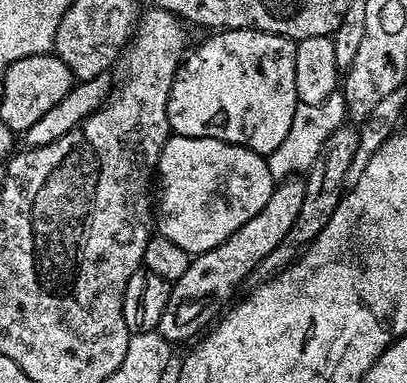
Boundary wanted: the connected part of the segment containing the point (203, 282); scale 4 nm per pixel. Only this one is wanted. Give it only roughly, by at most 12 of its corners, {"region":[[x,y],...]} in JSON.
{"region":[[305,184],[271,200],[169,287],[157,331],[196,339],[299,216]]}

